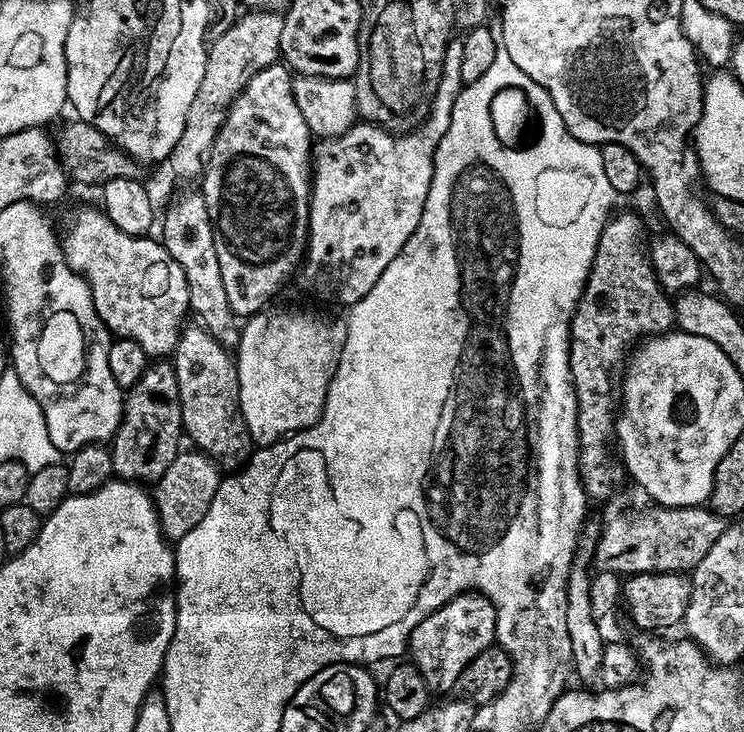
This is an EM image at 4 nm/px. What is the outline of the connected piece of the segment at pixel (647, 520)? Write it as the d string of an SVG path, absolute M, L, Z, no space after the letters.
M655 502L641 512L624 512L613 520L604 520L598 546L595 567L602 571L614 571L621 577L635 576L637 572L691 573L706 550L718 542L726 527L725 517L713 512L711 507L667 508Z

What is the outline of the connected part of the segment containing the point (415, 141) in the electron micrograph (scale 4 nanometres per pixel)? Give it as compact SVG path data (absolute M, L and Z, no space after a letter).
M445 62L428 115L413 132L395 136L376 124L357 122L346 134L315 145L310 165L308 246L294 276L302 291L328 304L351 306L374 290L382 270L398 258L422 222L436 148L450 126L454 102L463 87L460 63Z

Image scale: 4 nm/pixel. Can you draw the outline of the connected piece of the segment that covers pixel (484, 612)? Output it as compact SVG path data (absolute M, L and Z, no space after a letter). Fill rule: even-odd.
M461 592L432 612L414 630L406 649L410 663L426 678L429 693L448 692L460 683L460 676L496 638L496 607L481 592Z

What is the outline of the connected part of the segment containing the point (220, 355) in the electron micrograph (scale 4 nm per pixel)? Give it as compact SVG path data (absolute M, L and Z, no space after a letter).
M202 326L185 327L181 331L176 351L170 363L178 378L180 413L183 431L195 447L205 452L221 470L239 470L247 464L254 451L252 435L242 418L240 383L233 353L223 348Z

